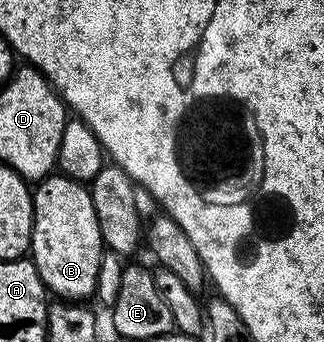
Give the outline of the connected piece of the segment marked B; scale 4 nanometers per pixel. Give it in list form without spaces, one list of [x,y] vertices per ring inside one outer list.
[[[50,174],[40,181],[32,189],[33,193],[33,233],[31,234],[31,242],[29,243],[29,252],[31,253],[31,259],[35,270],[39,274],[39,278],[45,283],[46,289],[50,293],[53,292],[54,297],[60,298],[65,302],[85,302],[88,296],[92,297],[97,290],[97,283],[99,282],[99,266],[101,265],[101,258],[106,251],[105,243],[101,240],[101,231],[99,230],[99,218],[95,218],[95,206],[91,202],[91,194],[89,188],[86,187],[82,181],[73,180],[71,177],[64,174]]]

